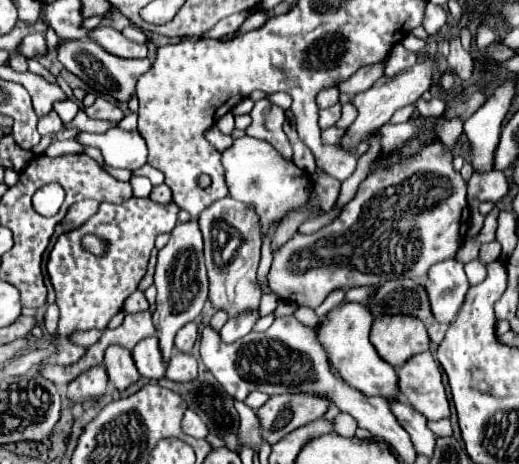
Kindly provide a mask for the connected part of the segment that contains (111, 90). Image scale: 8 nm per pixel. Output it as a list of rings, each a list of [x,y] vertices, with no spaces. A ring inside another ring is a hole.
[[[79,39],[79,41],[61,41],[57,47],[59,61],[67,71],[77,75],[81,81],[85,81],[91,89],[109,93],[117,101],[129,101],[129,97],[135,93],[135,83],[141,73],[145,73],[151,65],[149,59],[121,59],[117,55],[111,55],[105,51],[99,43],[91,39]]]

